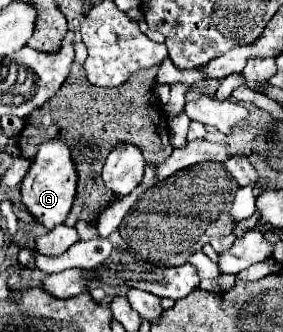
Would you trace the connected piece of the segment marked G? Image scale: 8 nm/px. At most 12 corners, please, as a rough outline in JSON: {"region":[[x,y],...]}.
{"region":[[63,138],[39,146],[21,202],[47,228],[75,202],[77,168]]}

